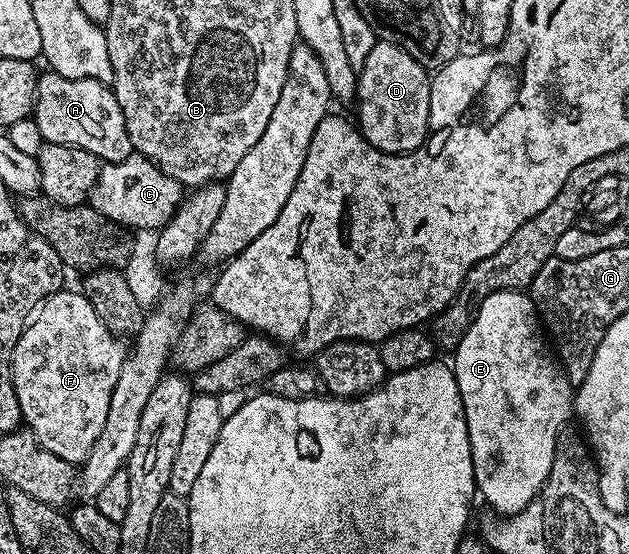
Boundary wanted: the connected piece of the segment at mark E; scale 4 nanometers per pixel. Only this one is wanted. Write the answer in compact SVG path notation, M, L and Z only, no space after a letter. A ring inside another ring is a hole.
M498 290L489 296L485 296L485 300L479 305L479 309L475 311L475 319L469 324L465 336L461 336L461 340L455 345L453 357L455 357L455 362L453 361L455 379L457 380L457 388L461 392L463 415L469 432L471 463L475 469L475 489L478 497L484 498L496 510L496 515L508 516L519 513L529 503L540 497L543 485L547 483L549 468L555 459L555 445L559 439L559 431L568 425L567 417L570 419L573 414L573 387L570 380L567 379L567 373L559 365L544 331L541 329L539 316L535 312L535 306L531 303L530 293L522 290Z

